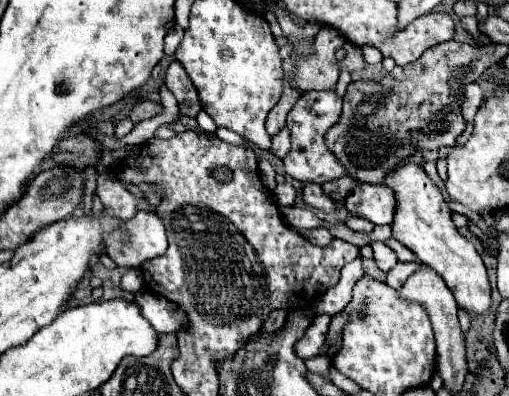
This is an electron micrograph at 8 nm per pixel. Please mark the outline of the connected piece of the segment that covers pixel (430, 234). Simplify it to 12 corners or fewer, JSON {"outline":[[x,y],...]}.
{"outline":[[416,164],[396,192],[392,236],[446,282],[458,308],[488,316],[486,266]]}

